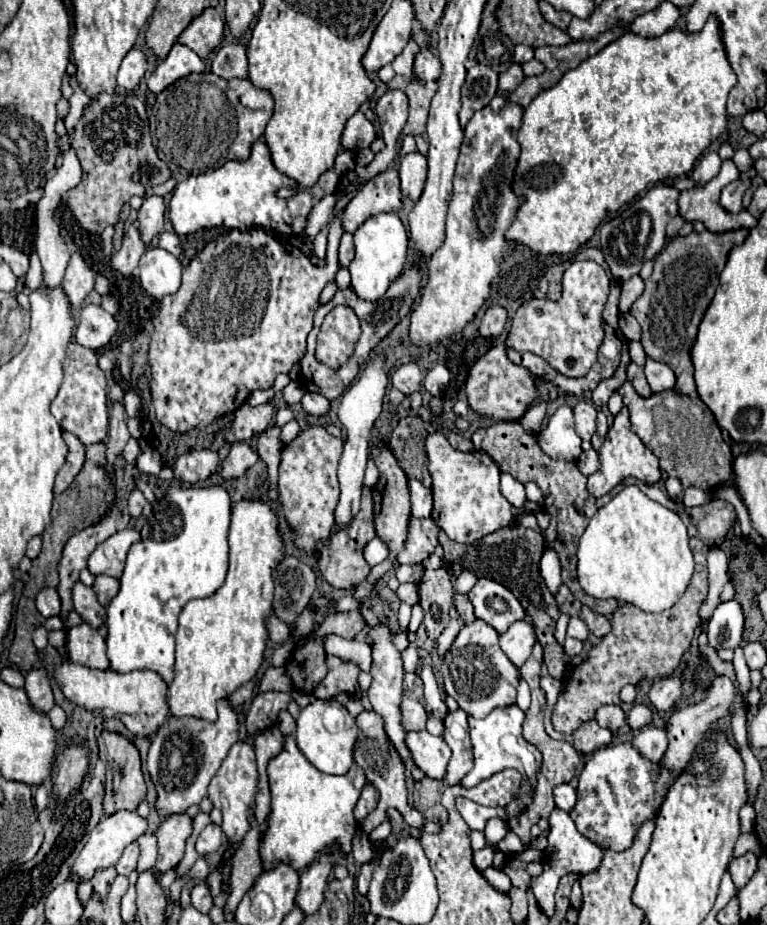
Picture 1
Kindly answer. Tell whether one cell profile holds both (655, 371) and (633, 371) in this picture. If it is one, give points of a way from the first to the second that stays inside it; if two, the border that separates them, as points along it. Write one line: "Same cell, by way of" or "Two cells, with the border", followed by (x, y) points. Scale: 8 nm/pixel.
Two cells, with the border (644, 367), (644, 373), (647, 382), (649, 383), (649, 386), (651, 387), (651, 390), (654, 393)

